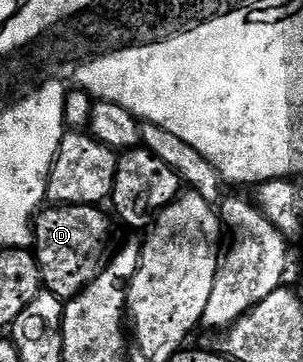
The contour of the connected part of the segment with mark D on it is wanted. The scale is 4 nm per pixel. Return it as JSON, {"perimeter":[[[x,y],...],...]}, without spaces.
{"perimeter":[[[52,205],[37,212],[34,218],[34,252],[40,270],[43,273],[43,288],[49,293],[58,295],[62,302],[69,302],[77,297],[104,270],[110,260],[108,253],[108,236],[112,225],[108,217],[94,205]]]}

